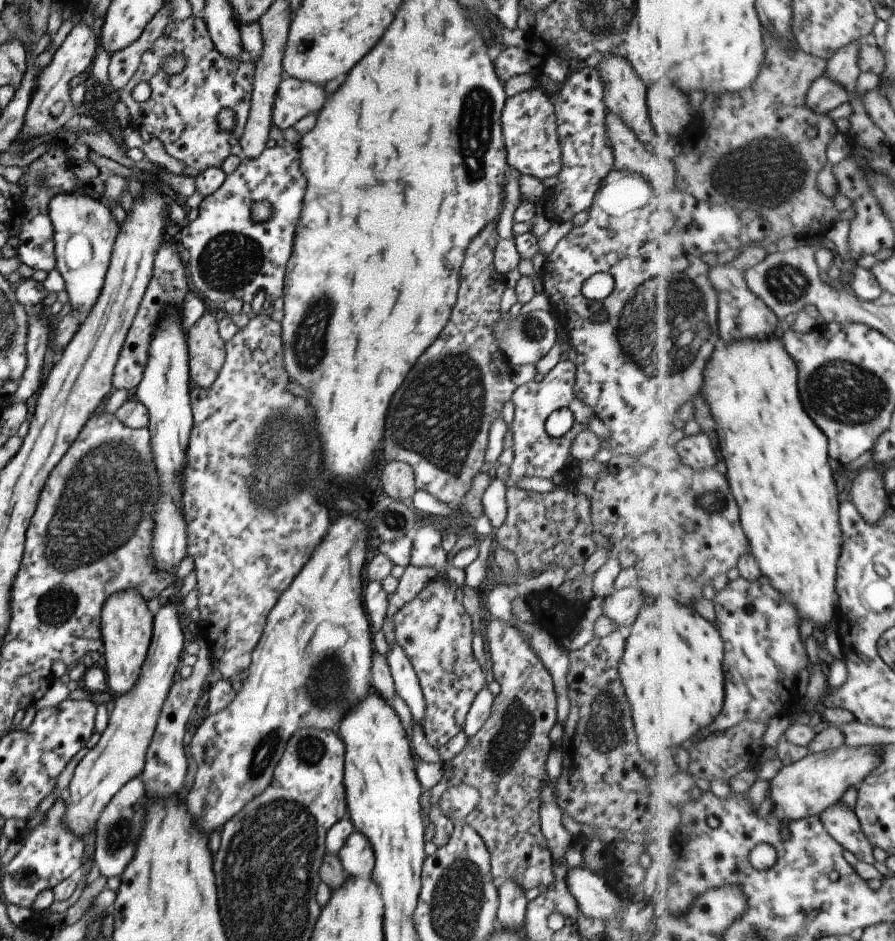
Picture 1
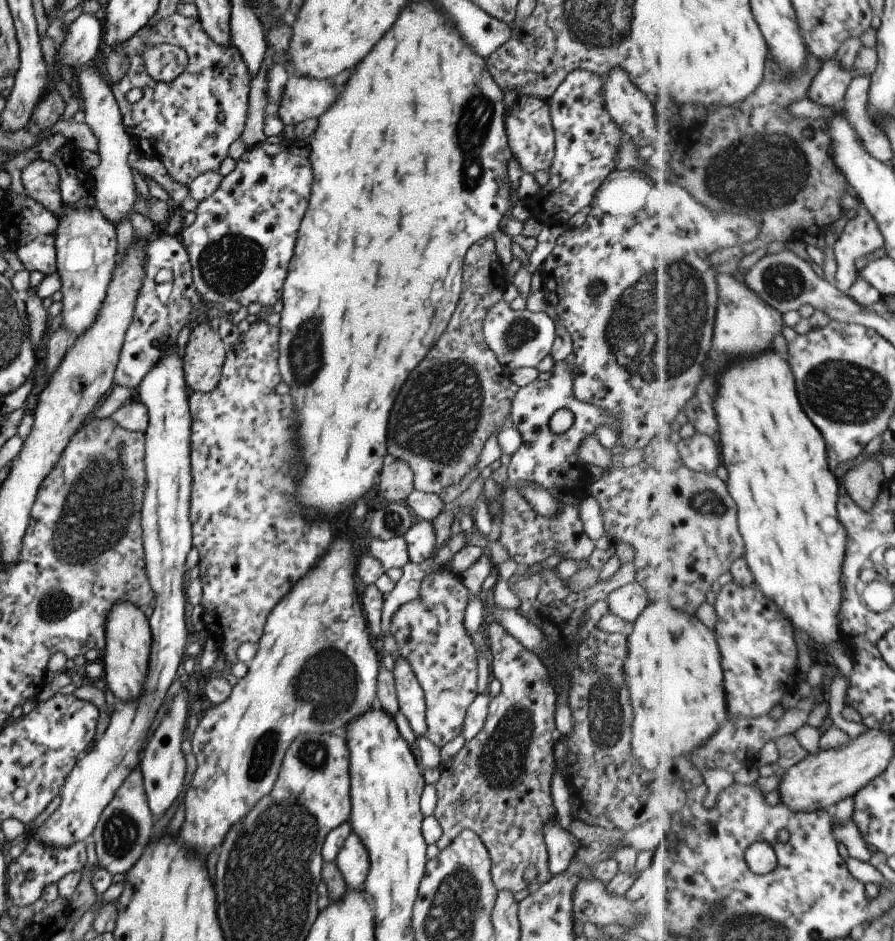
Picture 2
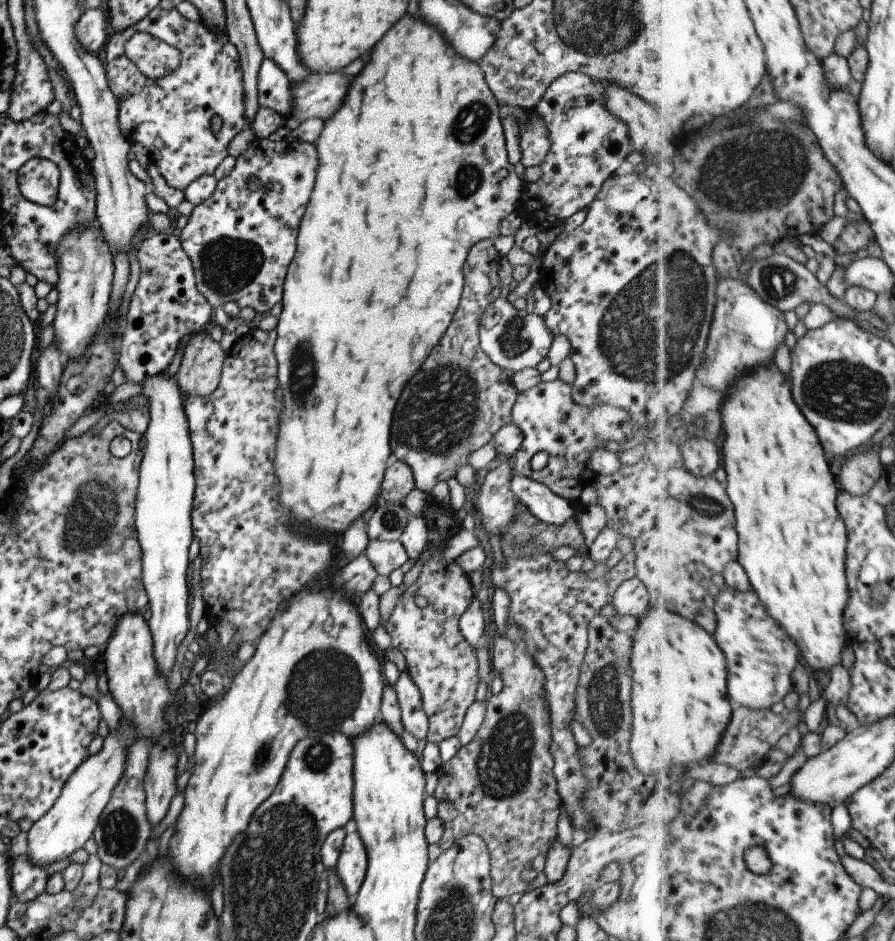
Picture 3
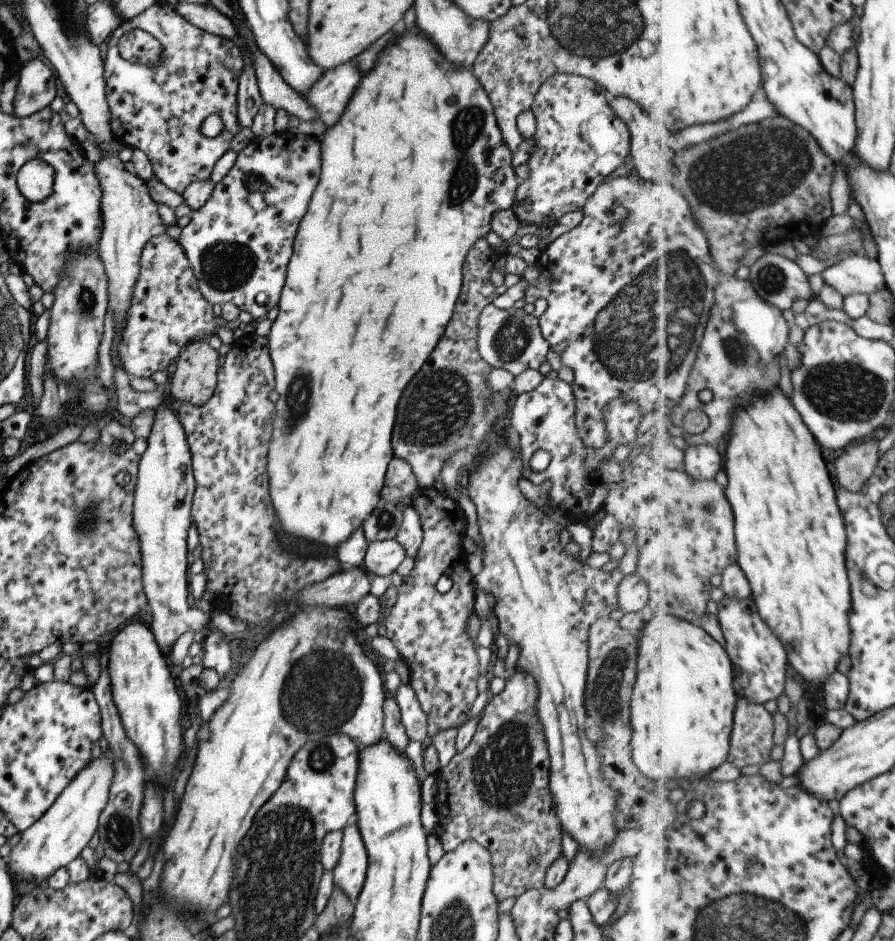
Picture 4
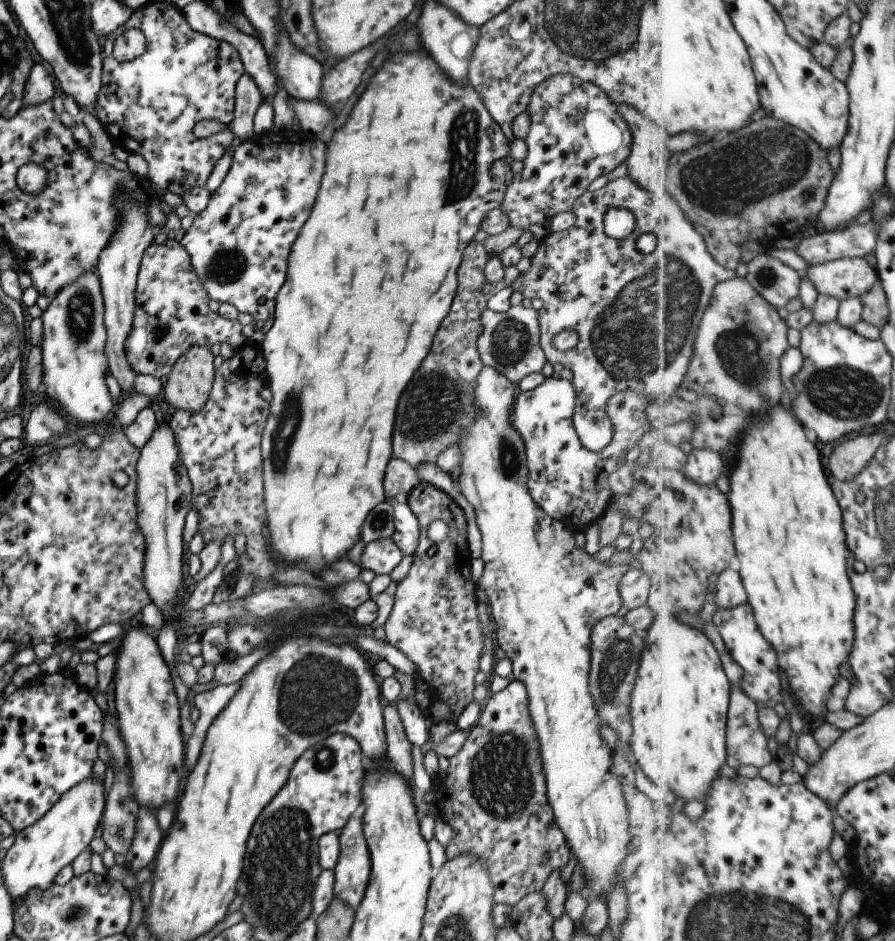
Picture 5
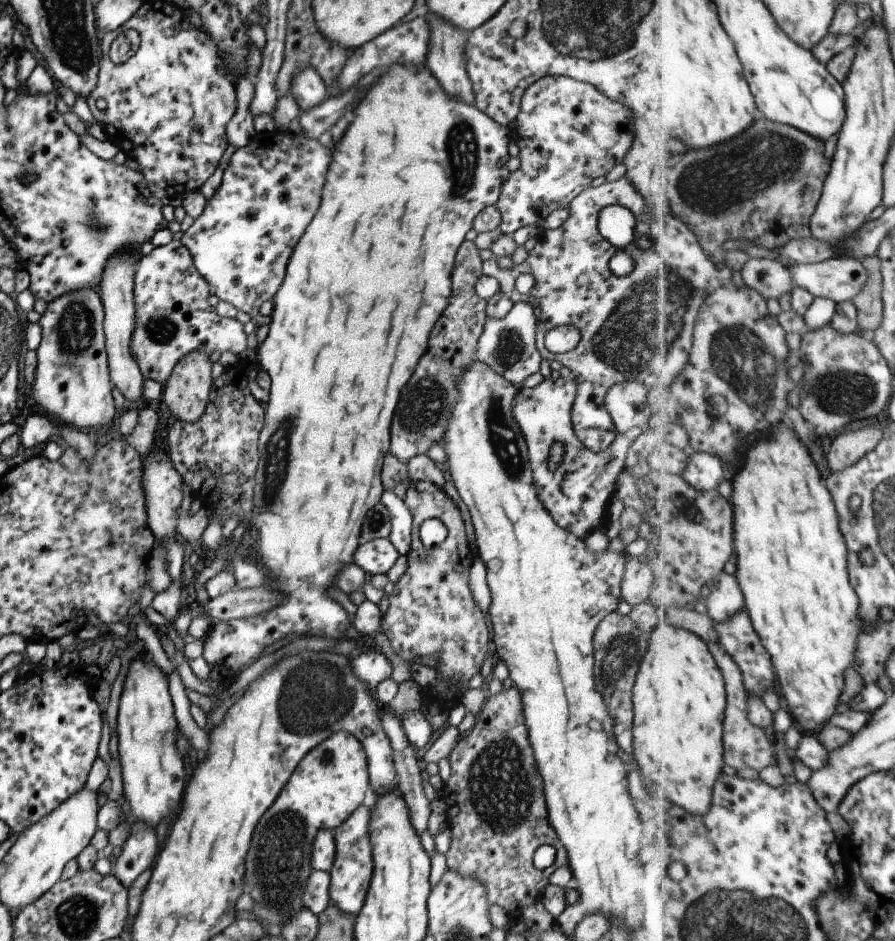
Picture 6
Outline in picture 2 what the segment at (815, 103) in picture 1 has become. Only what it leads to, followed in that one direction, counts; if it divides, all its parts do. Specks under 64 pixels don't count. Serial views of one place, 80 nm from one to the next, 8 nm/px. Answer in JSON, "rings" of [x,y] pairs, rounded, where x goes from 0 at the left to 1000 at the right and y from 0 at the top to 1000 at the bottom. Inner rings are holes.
{"rings":[[[933,63],[922,64],[920,67],[901,102],[920,113],[942,115],[955,78],[943,73]]]}

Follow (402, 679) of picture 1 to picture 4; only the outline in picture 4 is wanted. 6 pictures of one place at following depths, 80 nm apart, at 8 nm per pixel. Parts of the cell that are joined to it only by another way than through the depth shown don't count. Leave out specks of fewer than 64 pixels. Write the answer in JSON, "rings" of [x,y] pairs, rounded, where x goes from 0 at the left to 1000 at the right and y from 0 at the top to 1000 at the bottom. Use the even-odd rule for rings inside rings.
{"rings":[[[446,726],[438,738],[446,753],[448,769],[450,770],[456,786],[469,790],[477,787],[475,757],[468,751],[465,738],[455,726]]]}

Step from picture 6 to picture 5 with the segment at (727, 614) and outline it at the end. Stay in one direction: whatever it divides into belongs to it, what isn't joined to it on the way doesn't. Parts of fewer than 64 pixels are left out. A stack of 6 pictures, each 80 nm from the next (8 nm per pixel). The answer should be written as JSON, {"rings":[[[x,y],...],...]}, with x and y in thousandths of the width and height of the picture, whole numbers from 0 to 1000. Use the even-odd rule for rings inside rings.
{"rings":[[[823,600],[816,601],[802,612],[799,628],[801,647],[819,646],[836,640],[836,629]]]}

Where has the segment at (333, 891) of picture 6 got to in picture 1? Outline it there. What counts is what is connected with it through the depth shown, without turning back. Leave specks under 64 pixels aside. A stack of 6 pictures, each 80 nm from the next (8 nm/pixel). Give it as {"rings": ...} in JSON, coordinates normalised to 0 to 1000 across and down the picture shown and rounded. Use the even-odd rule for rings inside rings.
{"rings":[[[394,884],[375,909],[387,931],[412,931],[417,922],[417,905],[403,884]]]}

